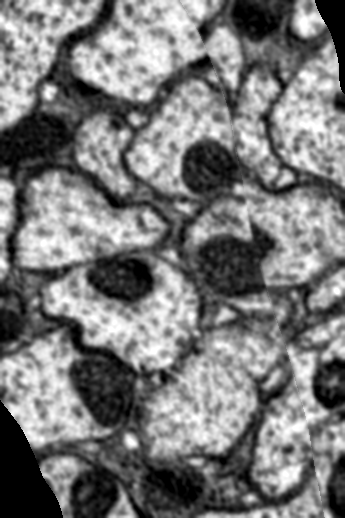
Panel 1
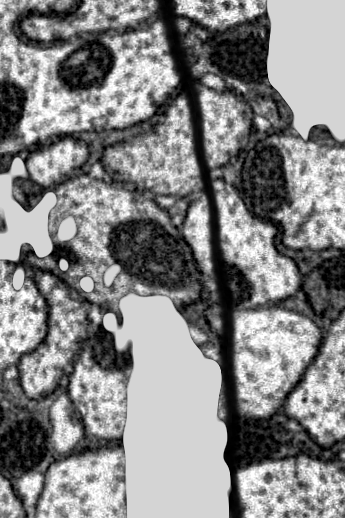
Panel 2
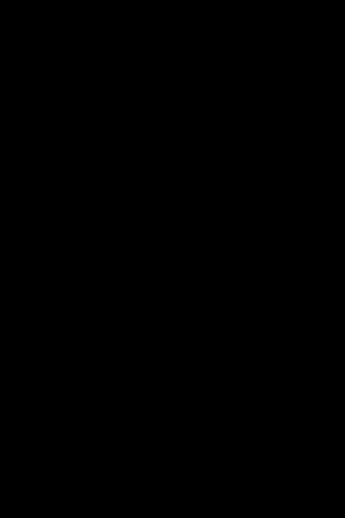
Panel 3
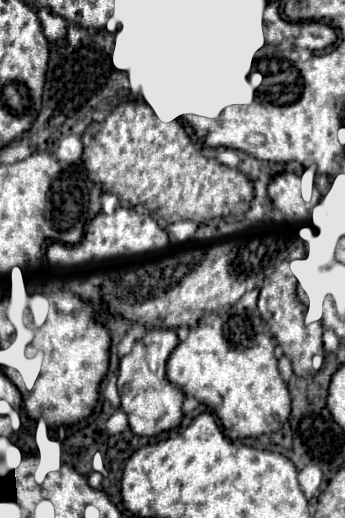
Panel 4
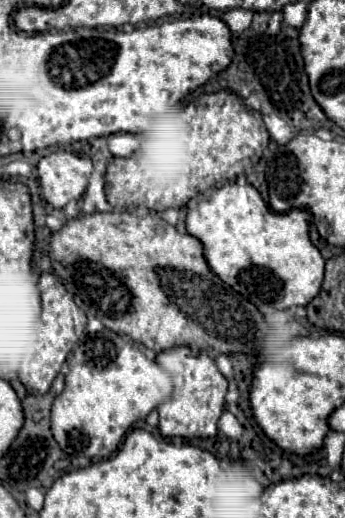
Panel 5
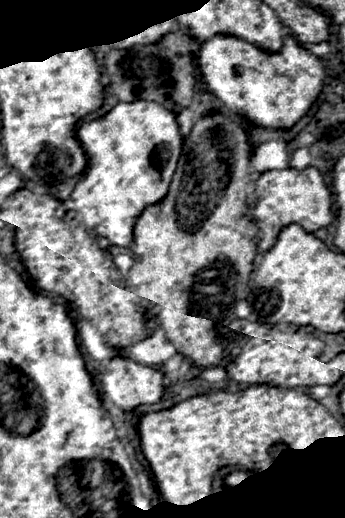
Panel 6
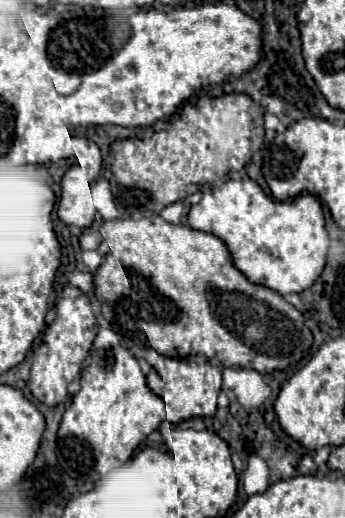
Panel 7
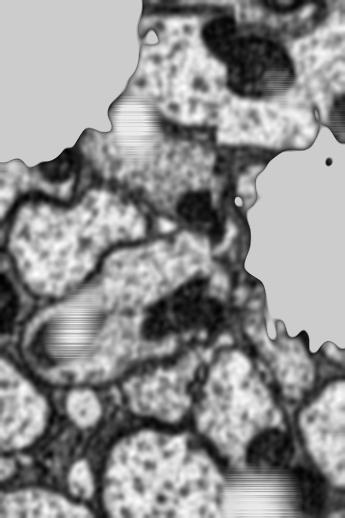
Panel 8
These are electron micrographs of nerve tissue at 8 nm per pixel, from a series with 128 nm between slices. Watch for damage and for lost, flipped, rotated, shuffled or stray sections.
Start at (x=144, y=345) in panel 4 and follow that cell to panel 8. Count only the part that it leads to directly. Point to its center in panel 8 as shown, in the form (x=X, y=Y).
(x=162, y=394)

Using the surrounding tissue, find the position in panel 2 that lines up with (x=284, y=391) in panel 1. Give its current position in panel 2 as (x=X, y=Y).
(x=134, y=106)

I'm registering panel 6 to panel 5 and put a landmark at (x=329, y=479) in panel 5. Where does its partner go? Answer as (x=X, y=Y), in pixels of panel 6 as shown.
(x=334, y=47)

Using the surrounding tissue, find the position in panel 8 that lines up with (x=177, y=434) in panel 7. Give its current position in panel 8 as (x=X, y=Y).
(x=164, y=438)

